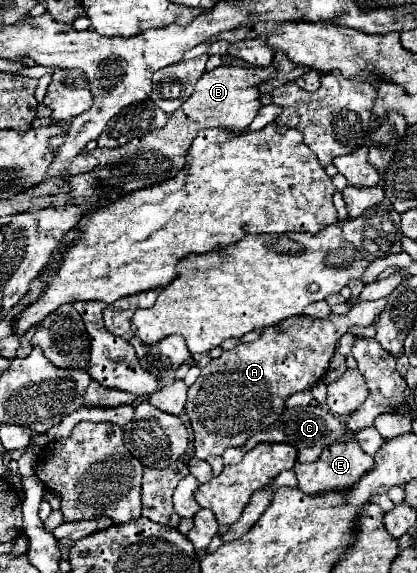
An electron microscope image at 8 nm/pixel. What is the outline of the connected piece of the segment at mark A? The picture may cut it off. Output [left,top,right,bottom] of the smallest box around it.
[186,298,386,460]

